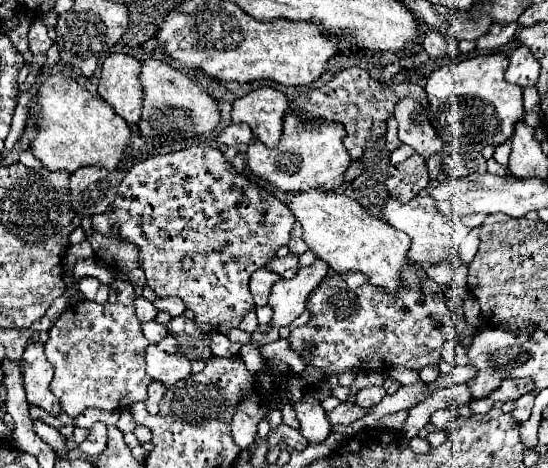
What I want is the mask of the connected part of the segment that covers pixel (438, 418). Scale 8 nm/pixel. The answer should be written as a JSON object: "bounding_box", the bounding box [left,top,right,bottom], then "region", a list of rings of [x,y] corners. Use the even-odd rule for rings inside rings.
{"bounding_box":[430,408,456,430],"region":[[[446,408],[446,410],[436,410],[436,412],[430,416],[430,422],[432,422],[434,426],[438,426],[440,430],[446,430],[446,426],[448,426],[454,418],[456,418],[456,412],[450,410],[450,408]]]}

